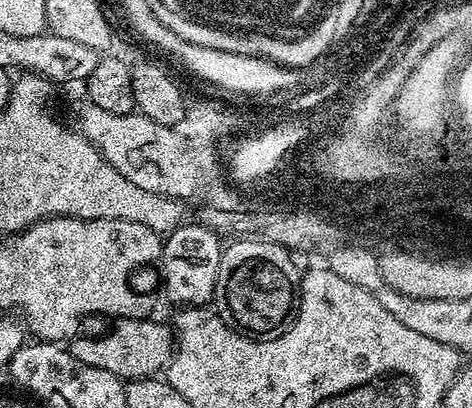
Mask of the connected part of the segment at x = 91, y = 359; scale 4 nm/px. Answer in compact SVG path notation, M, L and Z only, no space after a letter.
M153 317L144 319L121 319L106 335L89 335L78 337L68 344L67 350L83 365L92 365L94 369L107 369L107 373L115 373L122 381L152 379L160 376L173 359L175 335Z

